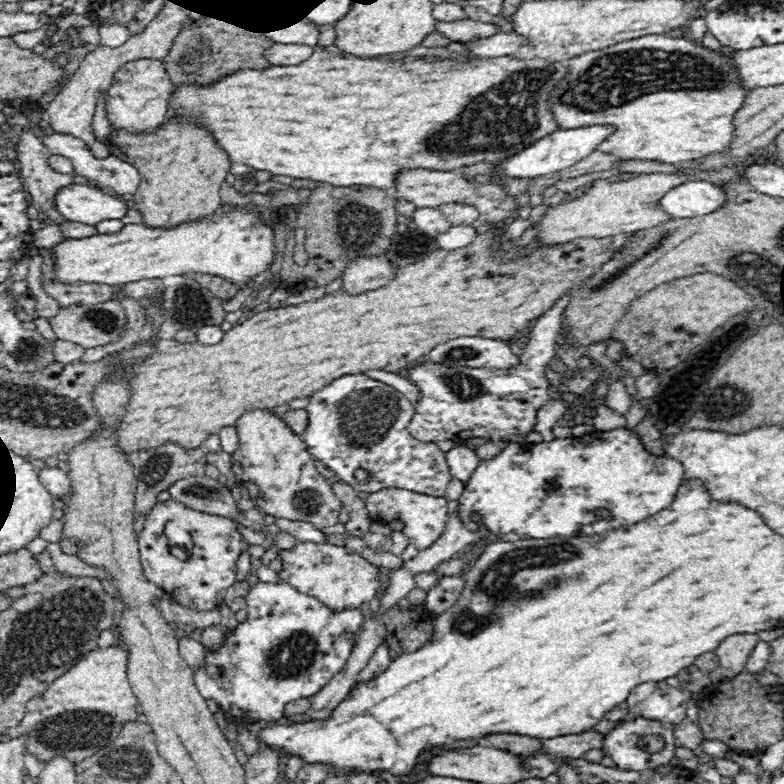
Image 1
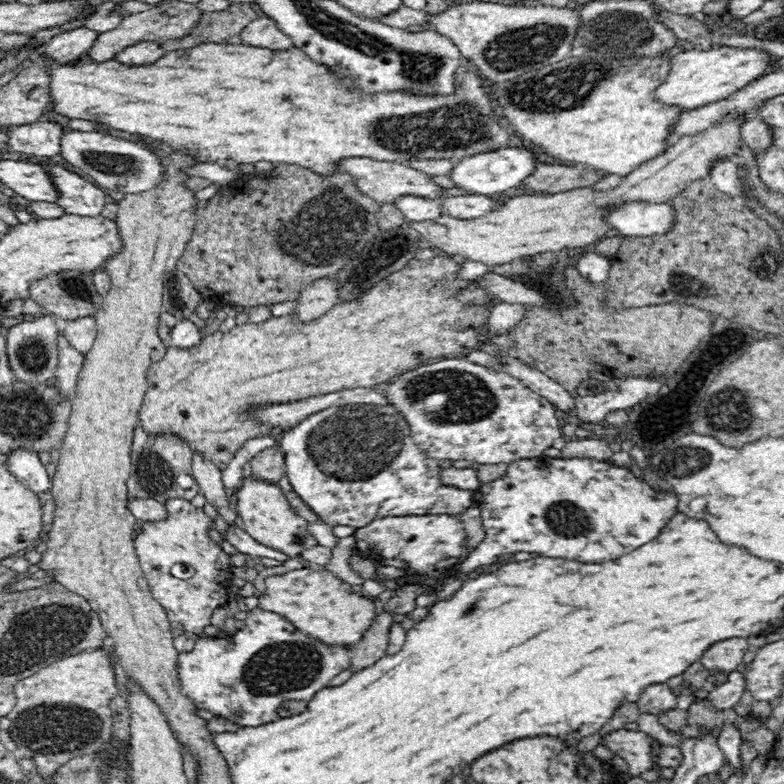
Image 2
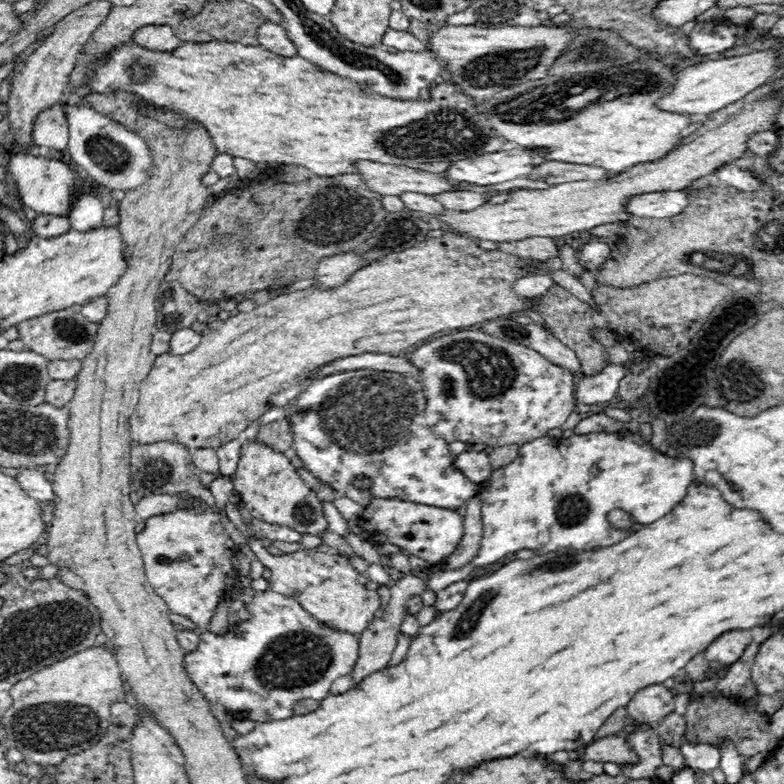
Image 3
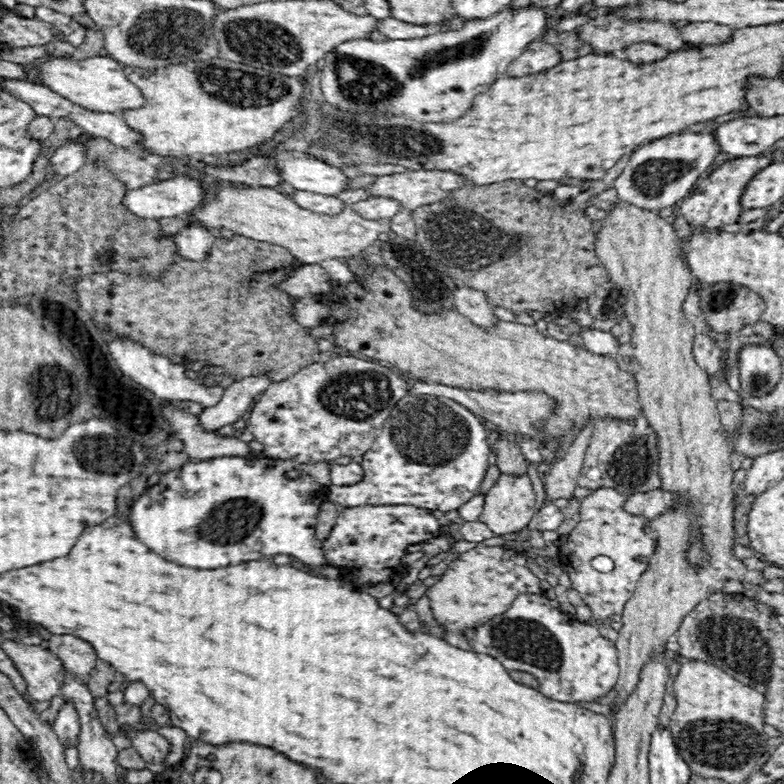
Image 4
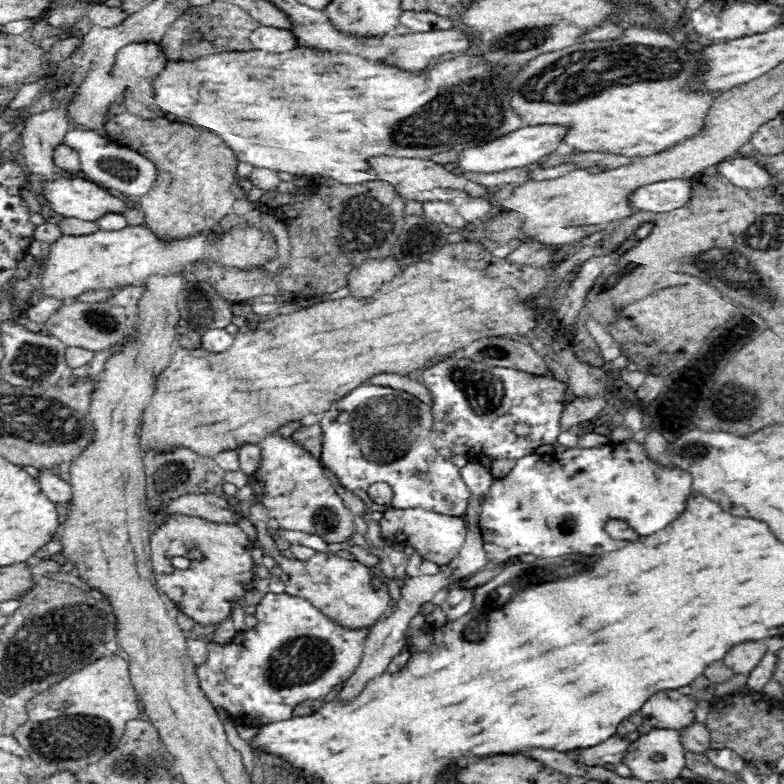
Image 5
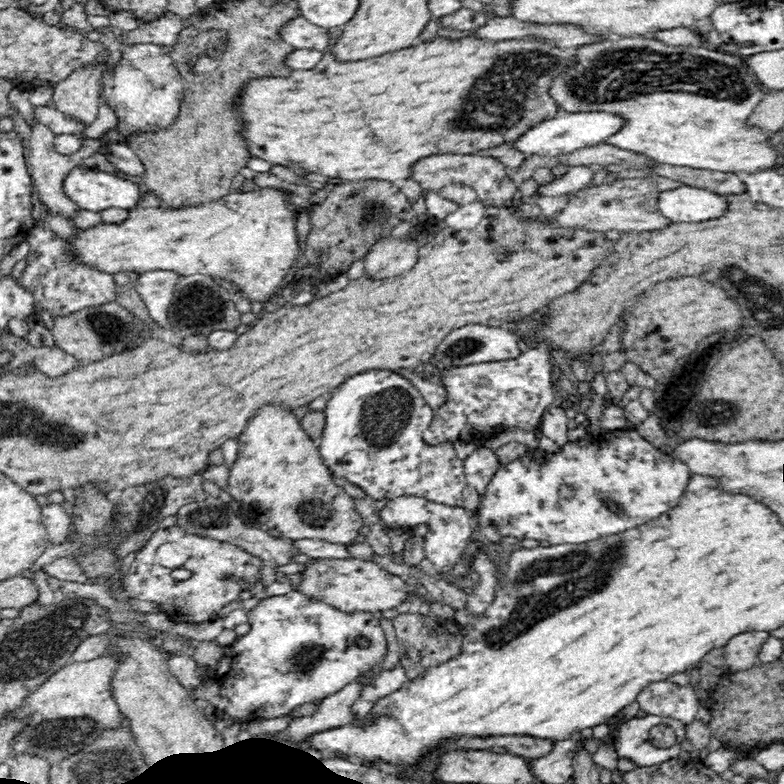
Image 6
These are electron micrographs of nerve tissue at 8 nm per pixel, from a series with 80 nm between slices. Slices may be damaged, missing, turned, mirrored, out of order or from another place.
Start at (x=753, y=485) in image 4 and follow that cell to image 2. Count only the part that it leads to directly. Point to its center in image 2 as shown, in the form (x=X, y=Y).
(x=28, y=467)

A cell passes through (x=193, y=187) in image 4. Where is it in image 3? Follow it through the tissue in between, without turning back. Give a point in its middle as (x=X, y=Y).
(x=667, y=204)

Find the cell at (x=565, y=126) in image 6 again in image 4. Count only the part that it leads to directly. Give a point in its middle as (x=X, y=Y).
(x=304, y=171)

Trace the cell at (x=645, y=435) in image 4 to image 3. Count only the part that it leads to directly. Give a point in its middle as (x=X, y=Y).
(x=160, y=469)

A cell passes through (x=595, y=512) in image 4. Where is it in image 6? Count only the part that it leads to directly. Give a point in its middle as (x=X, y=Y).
(x=198, y=600)

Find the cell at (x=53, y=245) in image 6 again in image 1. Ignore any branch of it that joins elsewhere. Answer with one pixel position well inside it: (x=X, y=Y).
(x=69, y=295)

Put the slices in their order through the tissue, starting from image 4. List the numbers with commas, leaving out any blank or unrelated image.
4, 2, 3, 5, 1, 6

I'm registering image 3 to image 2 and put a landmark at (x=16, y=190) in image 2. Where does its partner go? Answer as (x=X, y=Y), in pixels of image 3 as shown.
(x=17, y=197)

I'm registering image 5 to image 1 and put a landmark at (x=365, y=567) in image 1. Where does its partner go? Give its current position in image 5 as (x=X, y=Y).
(x=384, y=581)

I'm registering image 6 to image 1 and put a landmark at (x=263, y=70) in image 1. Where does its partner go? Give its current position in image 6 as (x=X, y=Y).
(x=275, y=74)

